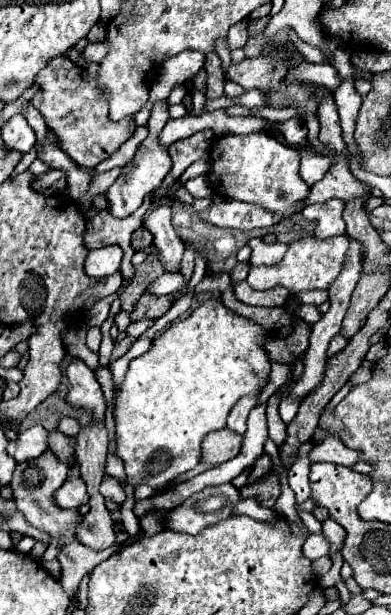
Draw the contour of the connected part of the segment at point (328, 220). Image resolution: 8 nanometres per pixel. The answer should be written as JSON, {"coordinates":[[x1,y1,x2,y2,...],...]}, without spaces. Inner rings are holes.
{"coordinates":[[330,199,328,203,308,205,300,213,308,221,314,221,316,223,316,235,320,239,326,239,326,237,336,237,336,235,346,233,342,211,344,211,344,203,340,203,338,199]]}

